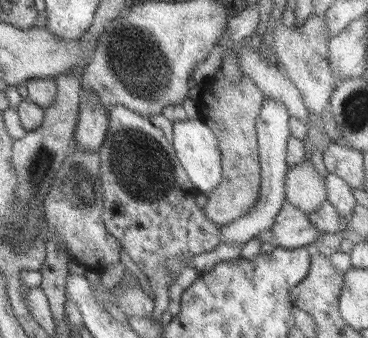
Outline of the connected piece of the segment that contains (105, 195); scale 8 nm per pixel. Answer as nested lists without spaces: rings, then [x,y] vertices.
[[[111,106],[107,114],[107,131],[96,154],[102,189],[100,218],[103,227],[123,248],[124,259],[146,280],[146,287],[154,303],[151,317],[156,322],[162,322],[168,317],[169,286],[184,268],[184,259],[215,249],[220,243],[220,226],[211,223],[202,209],[195,205],[195,198],[200,193],[191,187],[174,149],[171,149],[171,133],[163,133],[146,117],[125,107]]]

